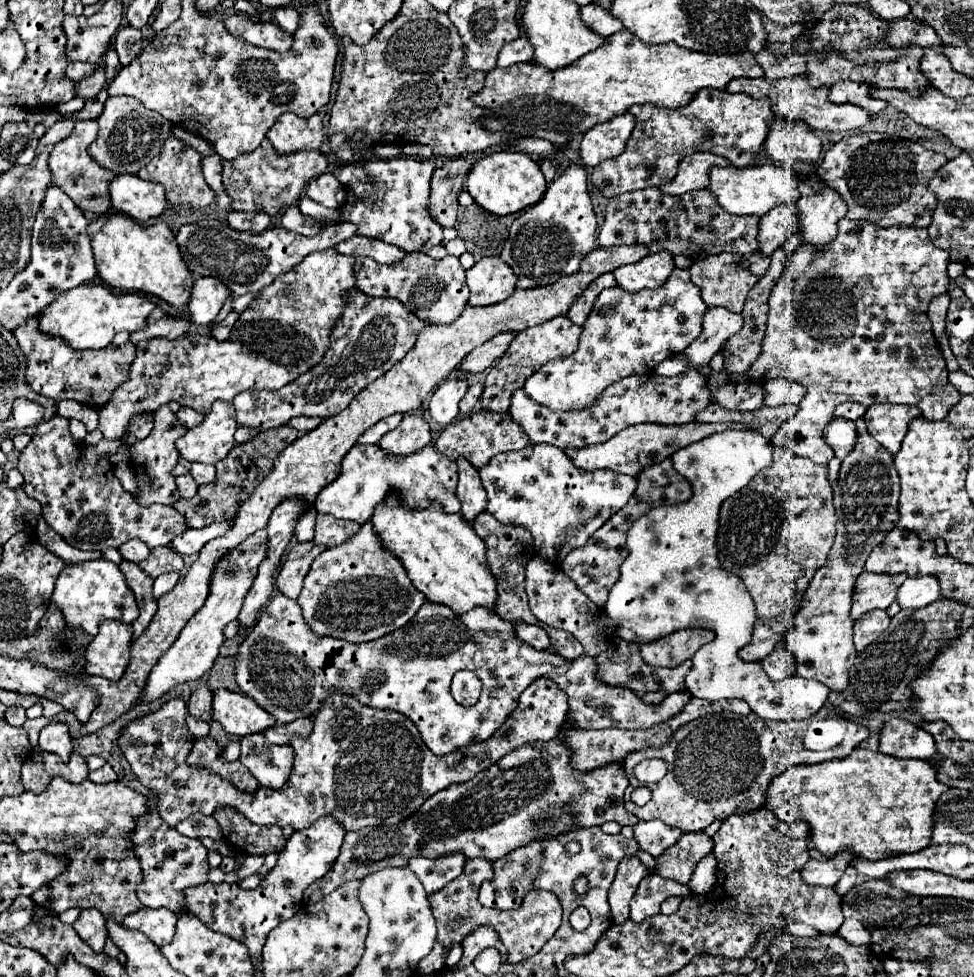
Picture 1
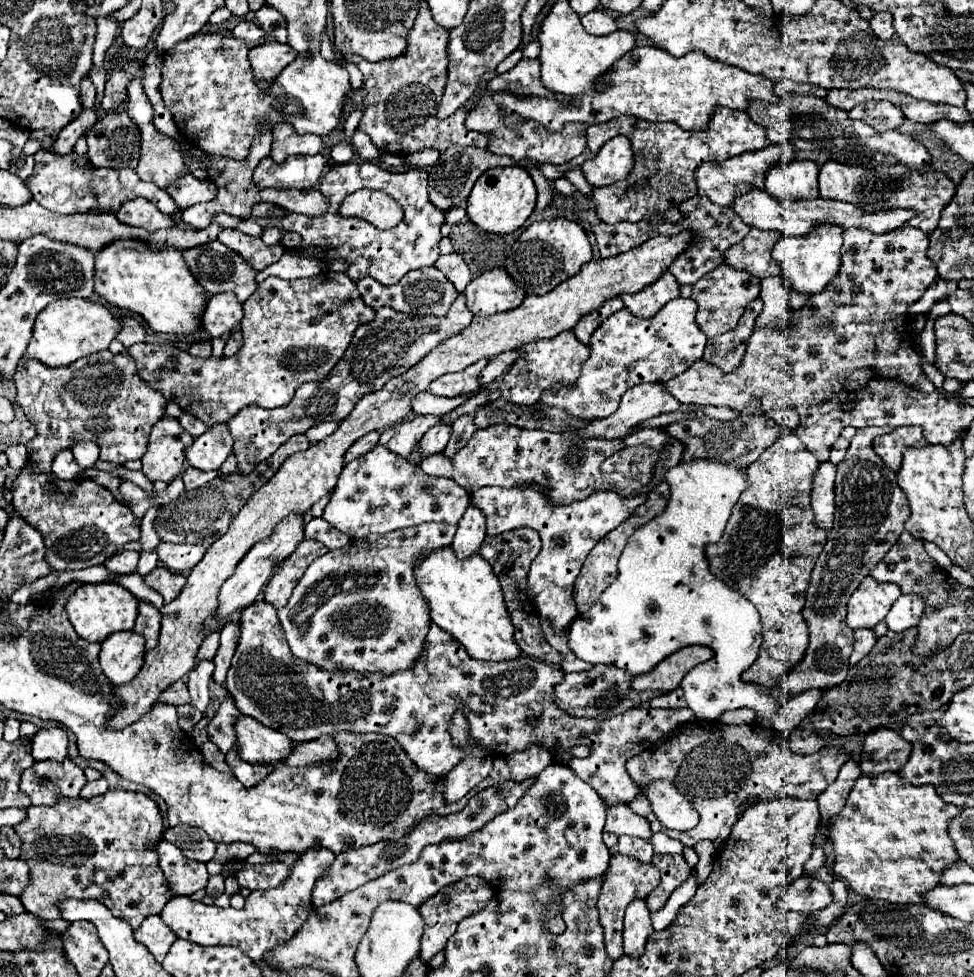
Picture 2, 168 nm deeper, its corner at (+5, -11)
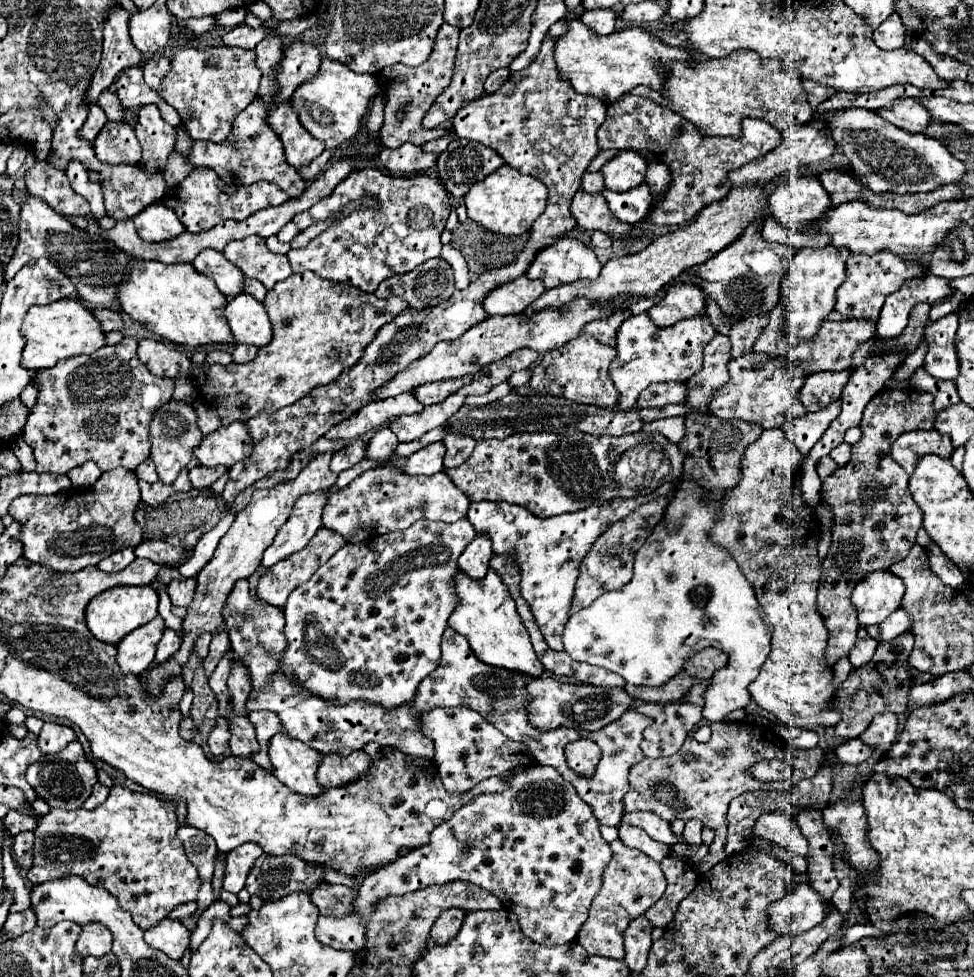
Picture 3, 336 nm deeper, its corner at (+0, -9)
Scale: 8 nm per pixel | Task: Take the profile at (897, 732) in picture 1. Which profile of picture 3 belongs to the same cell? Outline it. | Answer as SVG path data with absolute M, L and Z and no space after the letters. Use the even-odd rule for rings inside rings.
M891 712L877 714L869 728L859 736L867 746L871 746L877 754L887 754L897 738L897 716Z

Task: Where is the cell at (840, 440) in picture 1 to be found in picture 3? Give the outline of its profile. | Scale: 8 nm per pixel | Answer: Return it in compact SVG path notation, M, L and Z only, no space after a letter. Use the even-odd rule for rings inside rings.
M847 442L839 444L835 450L831 450L831 458L833 458L839 466L843 466L843 464L851 458L851 446L849 446Z

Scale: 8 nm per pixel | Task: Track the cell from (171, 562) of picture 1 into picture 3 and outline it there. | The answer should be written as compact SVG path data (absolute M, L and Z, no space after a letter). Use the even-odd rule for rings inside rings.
M183 578L183 580L171 580L169 586L167 586L167 594L171 598L171 602L175 606L183 606L187 608L191 598L193 598L193 592L195 592L195 584L197 580L195 578Z

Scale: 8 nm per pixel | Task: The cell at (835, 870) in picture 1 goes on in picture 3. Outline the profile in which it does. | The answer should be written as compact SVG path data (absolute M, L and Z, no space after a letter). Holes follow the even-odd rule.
M799 884L793 892L773 902L767 914L775 932L799 934L823 922L827 914L825 908L827 904L823 902L819 892L815 892L809 884Z

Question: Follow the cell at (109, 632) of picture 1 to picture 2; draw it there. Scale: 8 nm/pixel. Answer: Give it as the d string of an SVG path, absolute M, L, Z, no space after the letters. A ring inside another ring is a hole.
M116 632L102 642L100 666L114 686L130 682L144 664L144 638L136 632Z

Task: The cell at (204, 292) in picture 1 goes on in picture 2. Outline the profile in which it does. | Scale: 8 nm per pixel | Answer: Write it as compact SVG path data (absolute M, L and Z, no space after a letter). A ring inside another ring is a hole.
M224 292L208 300L202 324L212 338L218 338L224 336L224 332L240 328L240 318L242 318L242 304L234 296L234 292Z

